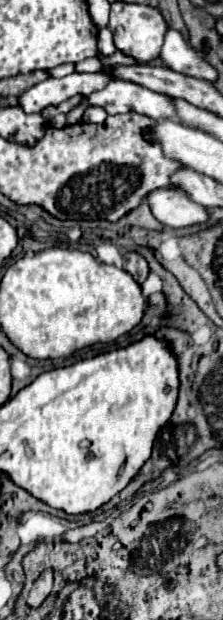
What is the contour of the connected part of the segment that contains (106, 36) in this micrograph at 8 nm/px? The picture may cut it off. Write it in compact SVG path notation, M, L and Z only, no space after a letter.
M106 27L100 29L100 33L98 33L98 51L100 51L104 57L116 53L116 47L114 47L114 41L112 41L112 33L110 33Z

